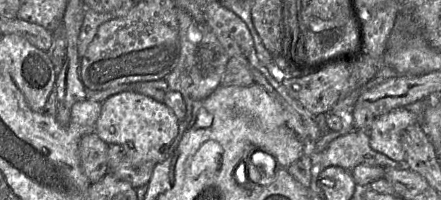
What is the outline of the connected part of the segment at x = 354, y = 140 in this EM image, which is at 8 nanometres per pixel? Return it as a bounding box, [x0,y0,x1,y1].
[311,130,408,178]

